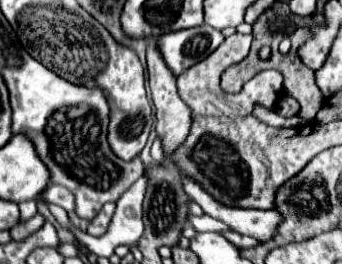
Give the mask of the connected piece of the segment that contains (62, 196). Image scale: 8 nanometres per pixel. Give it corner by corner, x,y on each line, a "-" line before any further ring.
51,184
51,186
45,190
43,198
45,198
47,202
53,202
53,204
65,208
68,214
73,213
75,210
74,195
71,194
67,188
63,188
63,186
55,186
55,184

